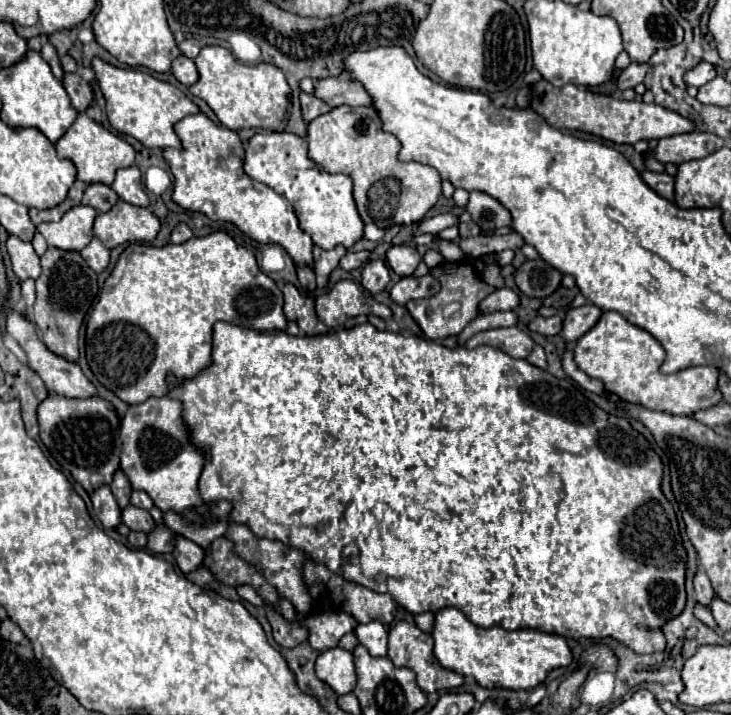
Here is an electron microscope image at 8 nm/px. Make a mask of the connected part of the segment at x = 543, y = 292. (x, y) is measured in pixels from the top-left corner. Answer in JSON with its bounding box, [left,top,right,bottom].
[516,260,562,298]

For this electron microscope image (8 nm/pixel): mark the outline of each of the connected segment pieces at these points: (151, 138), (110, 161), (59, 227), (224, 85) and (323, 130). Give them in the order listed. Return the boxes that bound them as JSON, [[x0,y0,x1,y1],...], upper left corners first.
[[94,58,200,150],[56,112,134,184],[38,206,98,252],[190,46,292,132],[308,106,442,228]]

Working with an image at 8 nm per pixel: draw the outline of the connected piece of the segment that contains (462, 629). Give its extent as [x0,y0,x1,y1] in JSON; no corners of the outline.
[432,608,572,690]

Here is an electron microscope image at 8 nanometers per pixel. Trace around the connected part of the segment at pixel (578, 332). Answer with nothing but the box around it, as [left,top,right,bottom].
[562,304,602,342]

